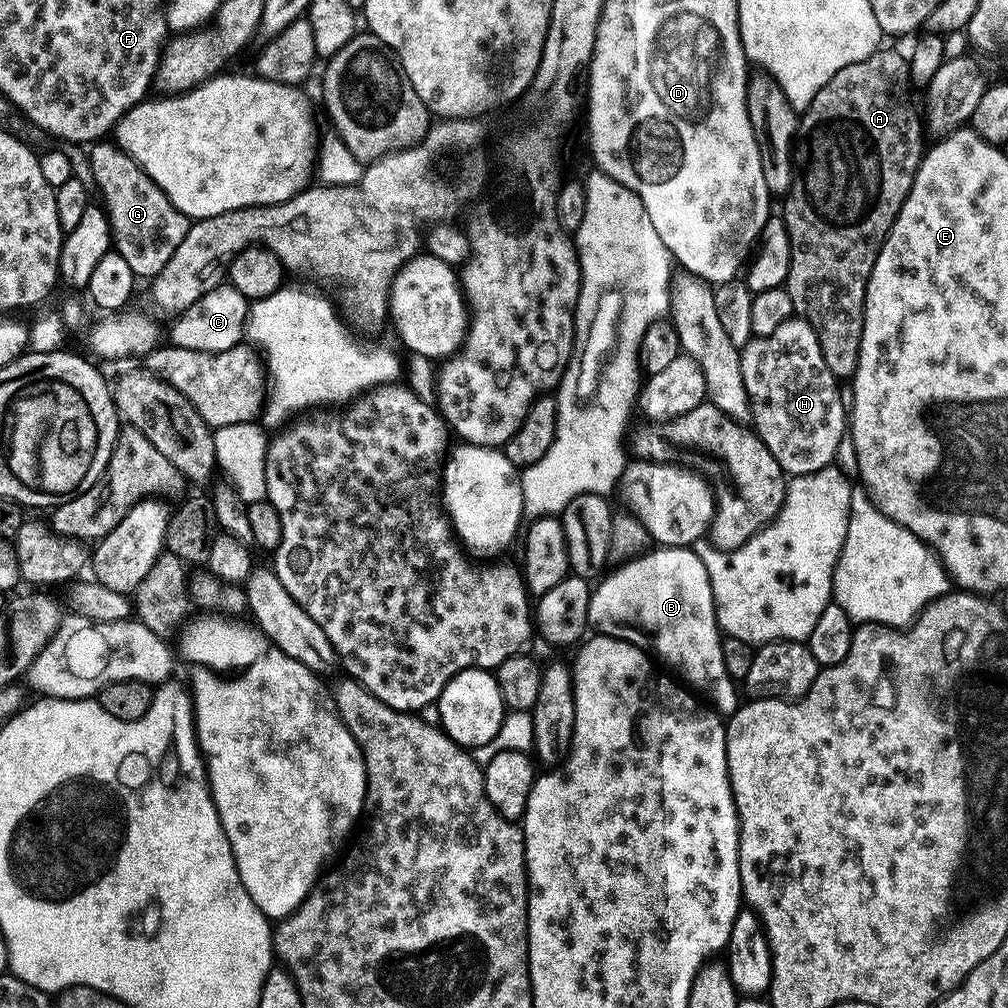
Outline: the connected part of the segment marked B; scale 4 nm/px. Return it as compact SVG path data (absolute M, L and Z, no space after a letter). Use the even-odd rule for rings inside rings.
M656 546L629 562L623 563L619 568L621 569L616 574L610 575L606 580L601 579L592 588L592 597L588 607L589 625L593 629L596 628L597 633L616 636L620 640L629 640L631 644L636 644L657 657L660 655L666 663L672 664L671 671L685 685L695 689L721 717L732 717L742 700L741 697L736 697L737 681L732 680L730 674L726 674L726 662L722 662L722 646L720 645L722 633L720 625L716 622L712 583L706 566L698 558L696 551L691 547Z

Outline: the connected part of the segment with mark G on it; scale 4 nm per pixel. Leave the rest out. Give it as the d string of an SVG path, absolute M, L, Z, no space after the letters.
M108 138L101 139L91 145L87 155L93 170L95 191L100 191L104 199L102 207L108 213L114 251L126 258L136 277L155 278L162 266L170 262L182 238L186 238L189 217L173 206L168 195L118 143Z

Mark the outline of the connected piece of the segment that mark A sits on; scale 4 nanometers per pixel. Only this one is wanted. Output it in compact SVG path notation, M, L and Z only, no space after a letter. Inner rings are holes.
M877 50L862 62L838 70L838 74L814 94L807 112L798 120L798 135L792 148L792 184L782 200L782 215L792 251L786 281L792 307L816 329L826 364L838 378L851 378L856 374L868 279L880 247L910 194L922 159L922 116L916 113L908 97L909 61L896 52L884 51Z

